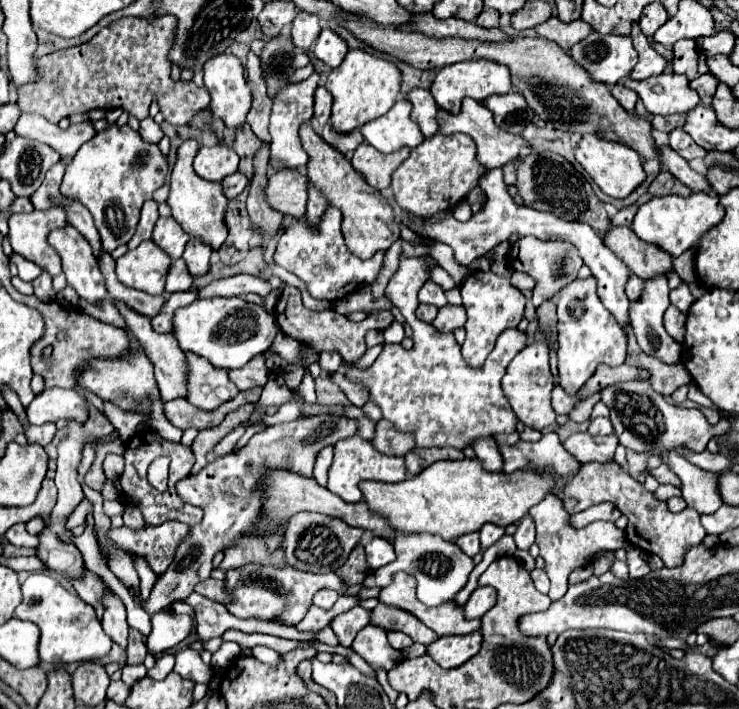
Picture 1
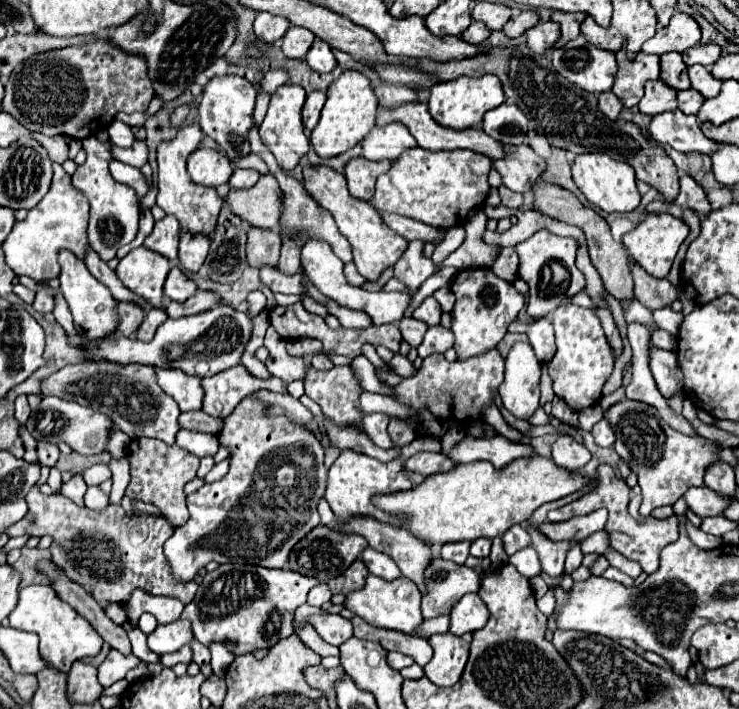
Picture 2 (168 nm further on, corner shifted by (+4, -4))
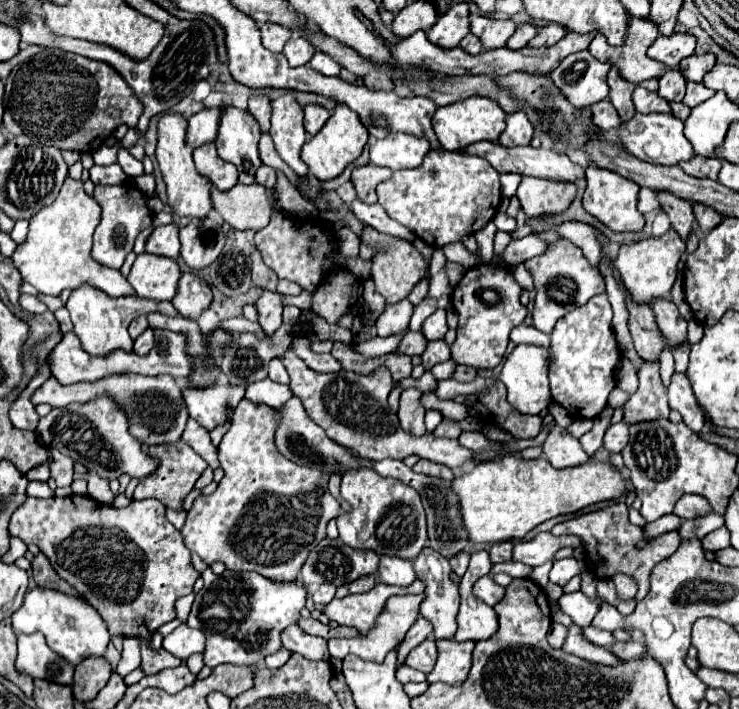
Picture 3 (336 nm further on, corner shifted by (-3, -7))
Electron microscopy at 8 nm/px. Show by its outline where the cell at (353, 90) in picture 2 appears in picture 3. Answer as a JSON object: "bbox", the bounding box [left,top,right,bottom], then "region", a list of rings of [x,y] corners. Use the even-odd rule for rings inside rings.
{"bbox":[301,104,369,180],"region":[[[337,104],[327,124],[309,142],[305,142],[301,156],[309,164],[309,170],[317,176],[317,180],[331,180],[339,176],[353,160],[359,158],[367,140],[369,140],[369,132],[367,128],[363,128],[359,114],[355,114],[347,104]]]}

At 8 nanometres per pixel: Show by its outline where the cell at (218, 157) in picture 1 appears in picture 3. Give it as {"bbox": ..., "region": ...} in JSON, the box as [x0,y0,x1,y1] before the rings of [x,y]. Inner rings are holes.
{"bbox":[193,142,237,190],"region":[[[213,142],[203,144],[195,150],[193,154],[195,158],[195,166],[197,170],[207,176],[215,188],[219,190],[229,190],[237,184],[237,172],[235,172],[235,164],[225,162],[219,158],[217,148]]]}

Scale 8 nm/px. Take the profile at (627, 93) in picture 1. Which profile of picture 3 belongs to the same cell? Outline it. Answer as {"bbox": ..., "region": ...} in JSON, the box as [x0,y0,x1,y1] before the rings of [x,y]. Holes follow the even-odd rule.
{"bbox":[589,100,621,132],"region":[[[609,100],[593,104],[589,110],[595,116],[595,124],[597,124],[599,130],[607,132],[607,130],[613,130],[613,128],[621,126],[621,118],[619,118],[619,114],[615,112],[615,108],[613,108],[613,104]]]}

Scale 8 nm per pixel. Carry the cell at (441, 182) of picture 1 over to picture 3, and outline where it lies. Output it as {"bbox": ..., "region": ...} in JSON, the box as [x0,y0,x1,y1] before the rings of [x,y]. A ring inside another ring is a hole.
{"bbox":[377,150,501,248],"region":[[[429,150],[421,166],[393,172],[389,180],[381,182],[377,186],[377,196],[379,196],[379,204],[393,220],[411,228],[417,234],[417,238],[421,238],[423,242],[441,248],[449,242],[459,242],[467,234],[475,234],[487,222],[493,220],[501,204],[501,186],[499,186],[499,172],[487,160],[479,156],[465,156],[461,152]]]}

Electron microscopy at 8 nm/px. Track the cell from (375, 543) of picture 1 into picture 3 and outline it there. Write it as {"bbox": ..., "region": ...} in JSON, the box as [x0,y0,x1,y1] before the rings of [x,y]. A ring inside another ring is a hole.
{"bbox":[377,556,415,586],"region":[[[381,556],[377,578],[383,584],[395,584],[395,586],[409,586],[415,580],[415,572],[411,568],[409,560],[397,558],[397,556]]]}

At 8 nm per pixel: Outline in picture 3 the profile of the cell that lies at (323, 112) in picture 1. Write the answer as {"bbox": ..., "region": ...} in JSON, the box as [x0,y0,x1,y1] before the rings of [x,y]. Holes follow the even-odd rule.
{"bbox":[303,104,331,136],"region":[[[307,104],[303,110],[305,110],[305,130],[311,136],[317,134],[323,128],[323,124],[327,122],[327,118],[331,116],[329,110],[319,106],[319,104]]]}

